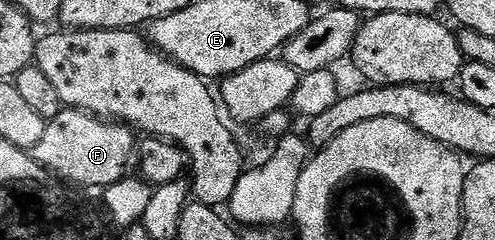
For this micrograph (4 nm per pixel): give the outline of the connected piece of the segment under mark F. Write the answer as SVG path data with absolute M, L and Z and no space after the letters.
M65 110L47 121L41 142L33 149L36 161L51 164L76 180L86 180L84 189L102 190L128 175L127 159L137 148L137 136L126 124L92 116L82 110Z

